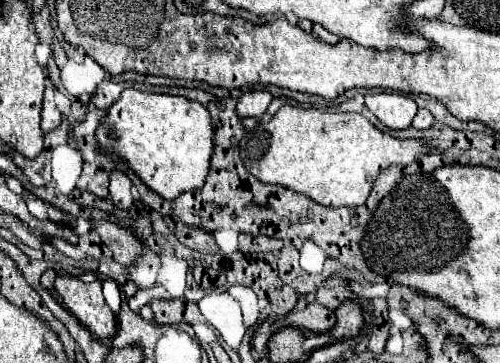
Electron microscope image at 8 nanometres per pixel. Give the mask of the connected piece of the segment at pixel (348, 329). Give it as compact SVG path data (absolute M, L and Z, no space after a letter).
M343 301L341 307L337 307L337 323L335 327L331 329L331 337L335 341L341 341L341 339L349 339L349 337L355 337L357 331L361 329L363 325L363 313L361 313L361 305L357 301Z

